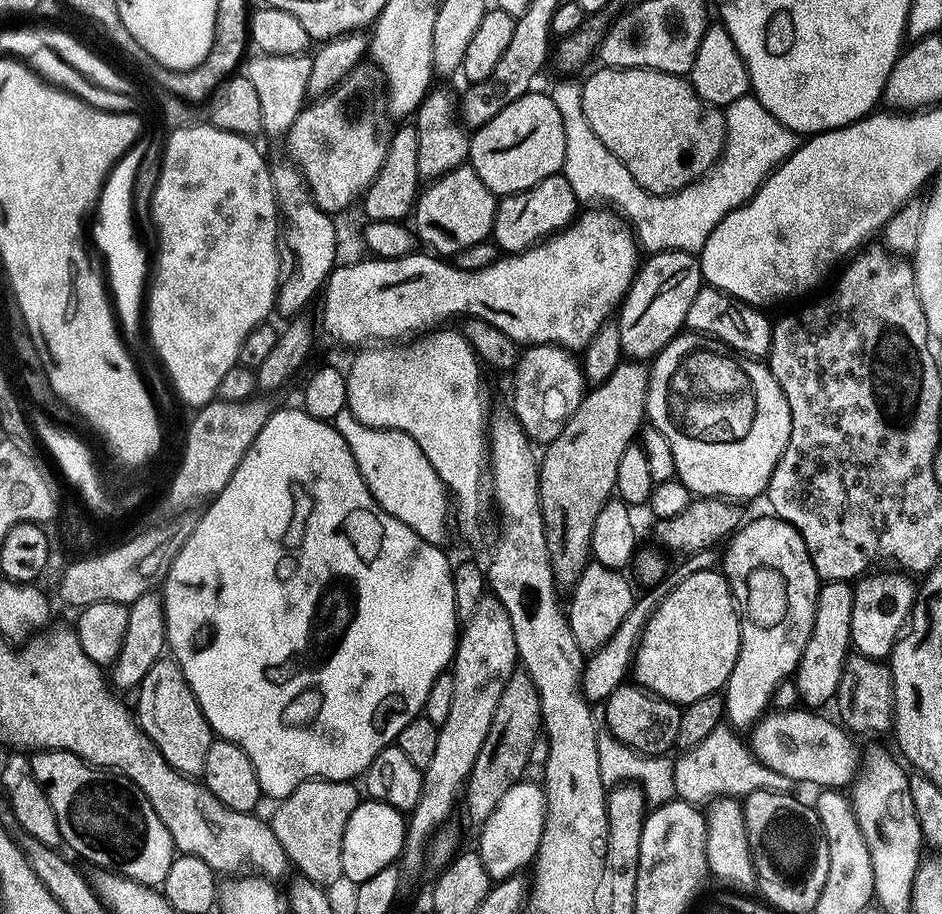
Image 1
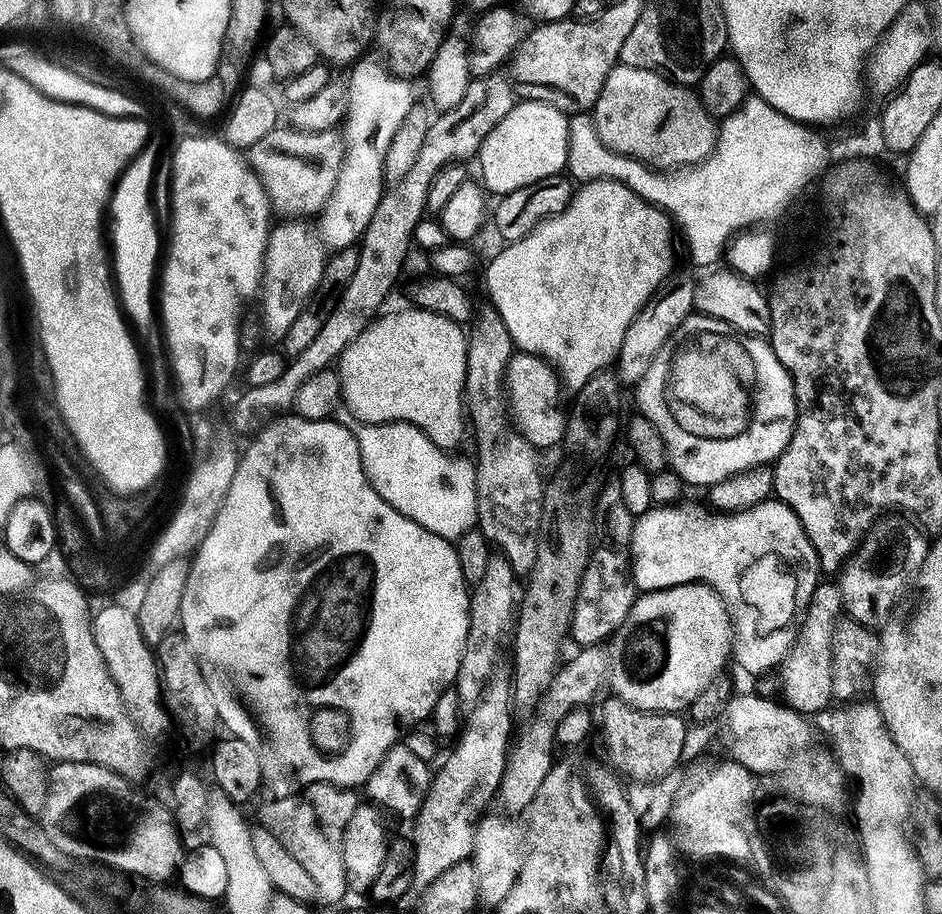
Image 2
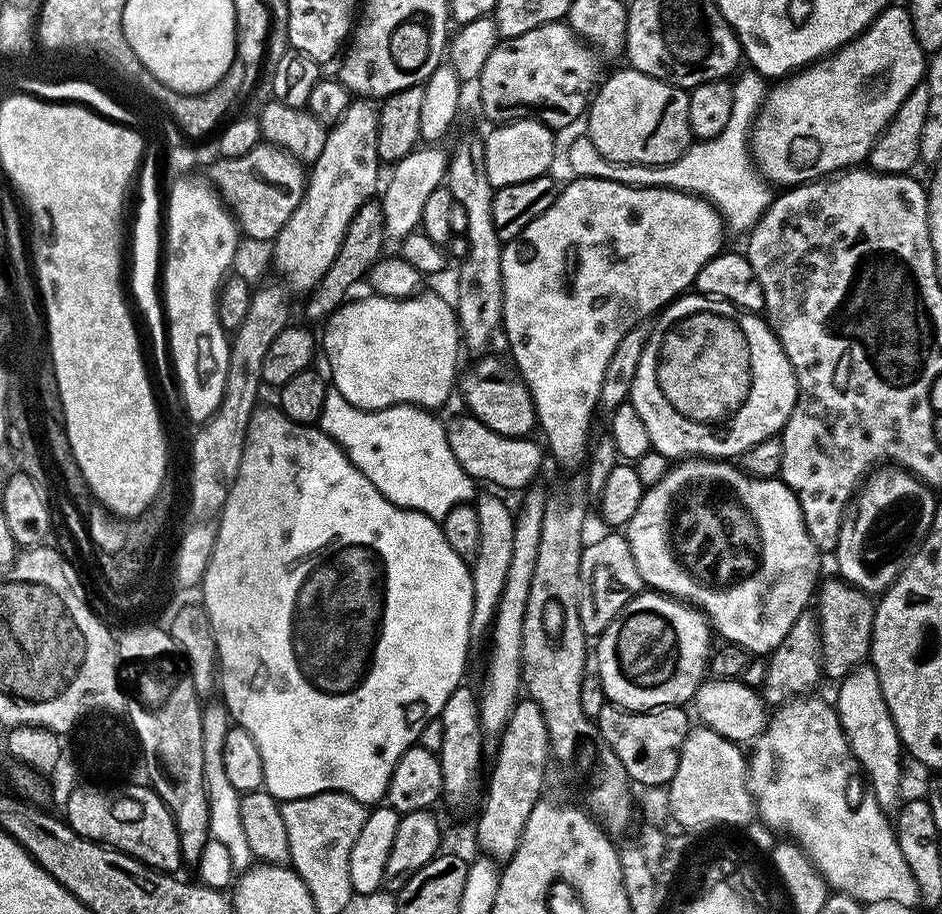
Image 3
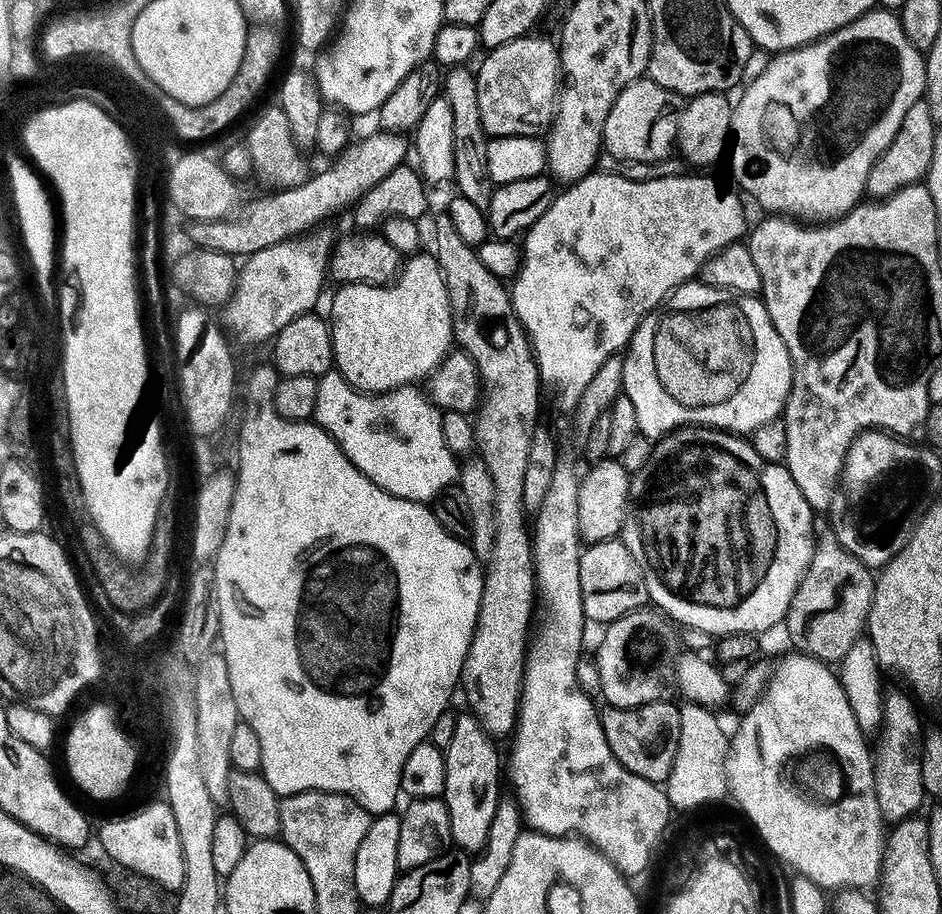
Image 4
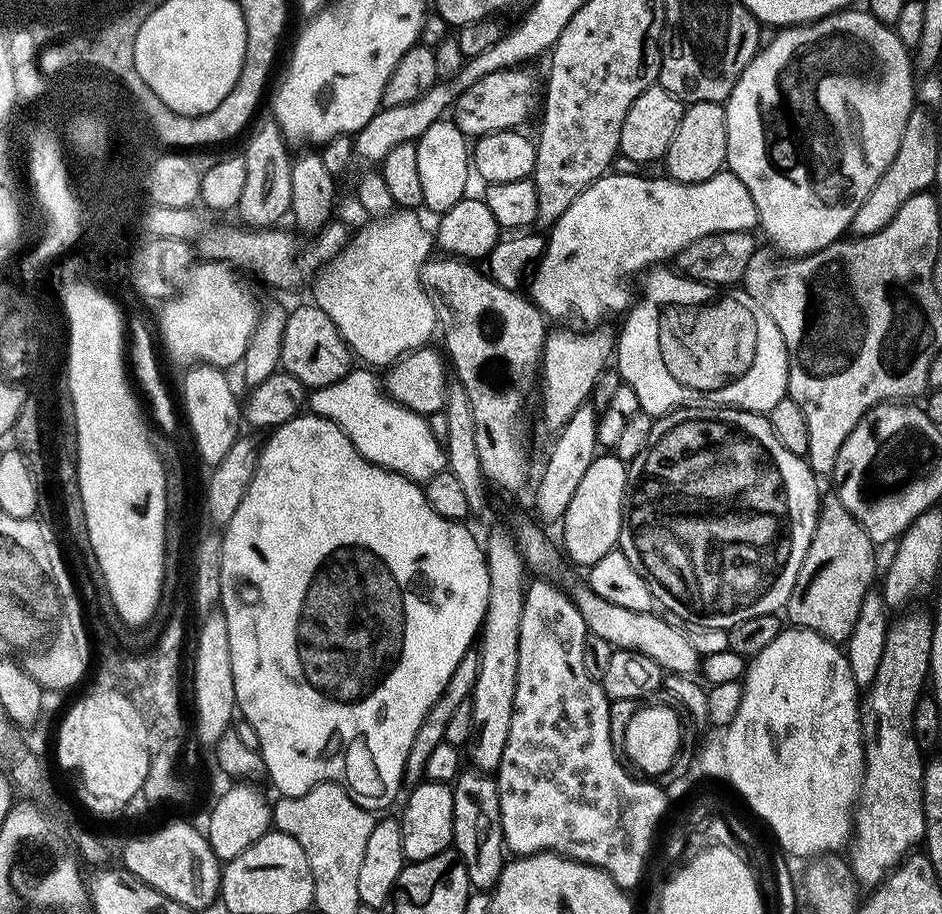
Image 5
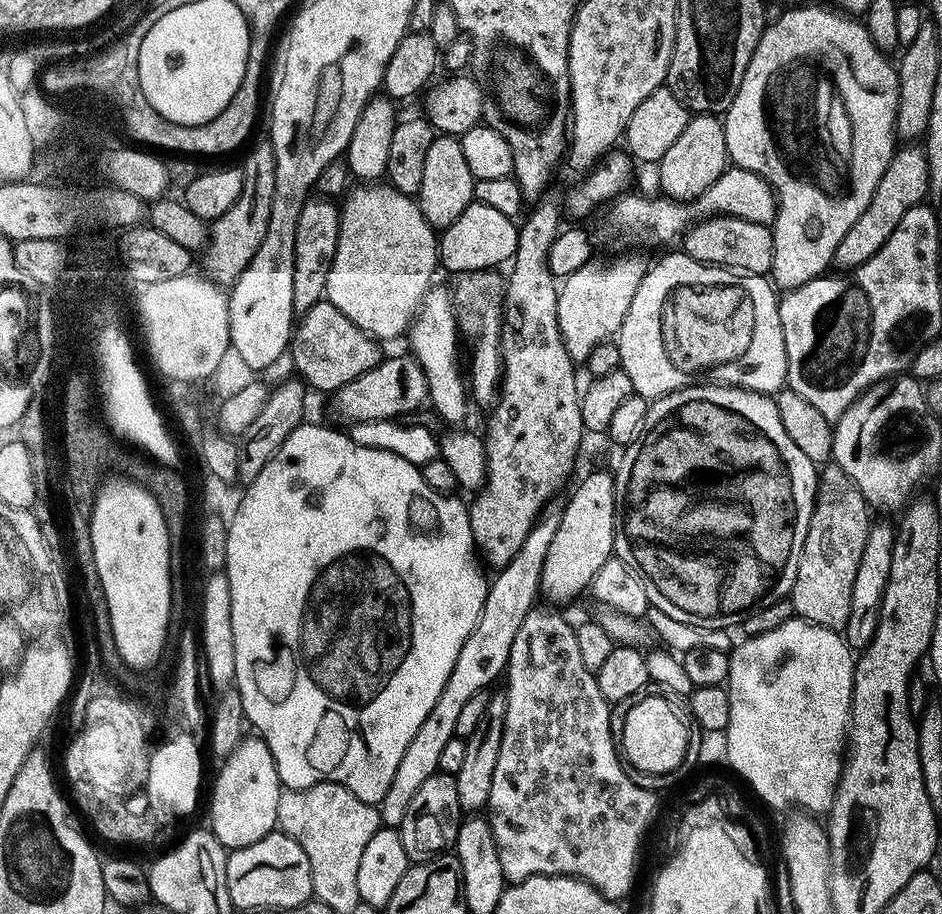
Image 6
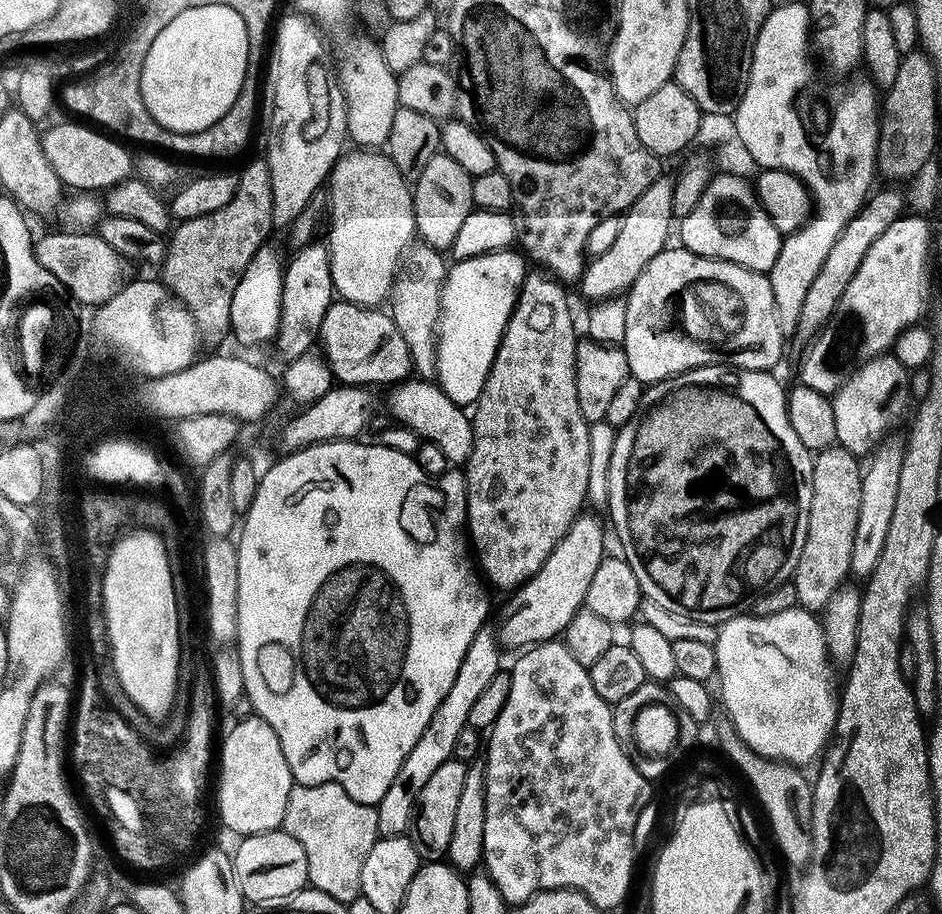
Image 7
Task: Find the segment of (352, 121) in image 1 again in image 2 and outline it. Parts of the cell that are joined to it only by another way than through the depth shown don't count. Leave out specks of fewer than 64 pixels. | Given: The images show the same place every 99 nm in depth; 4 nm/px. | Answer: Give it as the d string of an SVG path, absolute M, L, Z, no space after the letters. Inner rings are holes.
M278 126L252 147L245 149L244 158L251 170L260 179L271 209L280 216L306 218L308 214L317 215L324 208L333 192L343 156L343 141L337 131L328 129L318 132L302 132L291 126Z

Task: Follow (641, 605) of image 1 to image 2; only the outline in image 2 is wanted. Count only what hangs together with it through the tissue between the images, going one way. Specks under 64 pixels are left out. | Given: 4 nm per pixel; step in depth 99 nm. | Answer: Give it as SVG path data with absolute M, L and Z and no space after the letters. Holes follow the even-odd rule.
M592 645L580 648L577 653L568 664L563 663L557 669L550 686L529 717L530 722L522 734L517 735L515 744L509 751L504 765L503 778L500 780L496 795L498 804L500 800L503 807L501 809L505 813L520 814L532 804L533 798L537 796L538 787L542 786L543 778L546 778L546 774L549 773L554 763L555 734L558 724L576 706L589 705L590 700L599 692L600 688L605 687L608 677L609 651L603 645Z

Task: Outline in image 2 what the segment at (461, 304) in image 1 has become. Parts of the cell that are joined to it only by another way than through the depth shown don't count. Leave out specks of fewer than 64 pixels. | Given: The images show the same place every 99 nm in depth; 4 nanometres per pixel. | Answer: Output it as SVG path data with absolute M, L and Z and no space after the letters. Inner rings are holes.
M590 180L581 183L572 193L572 200L558 214L546 218L538 226L534 226L522 237L521 240L513 240L503 245L504 249L493 258L484 272L484 288L488 291L487 303L496 309L497 315L506 326L513 345L521 352L529 352L540 356L550 365L559 377L561 385L570 390L569 393L578 393L586 385L586 382L597 372L603 371L611 365L618 354L618 346L622 342L622 334L626 334L626 326L640 312L641 307L653 294L669 279L672 268L672 259L676 252L672 249L672 232L674 236L673 221L660 208L655 208L650 202L646 202L634 190L627 188L617 180Z

